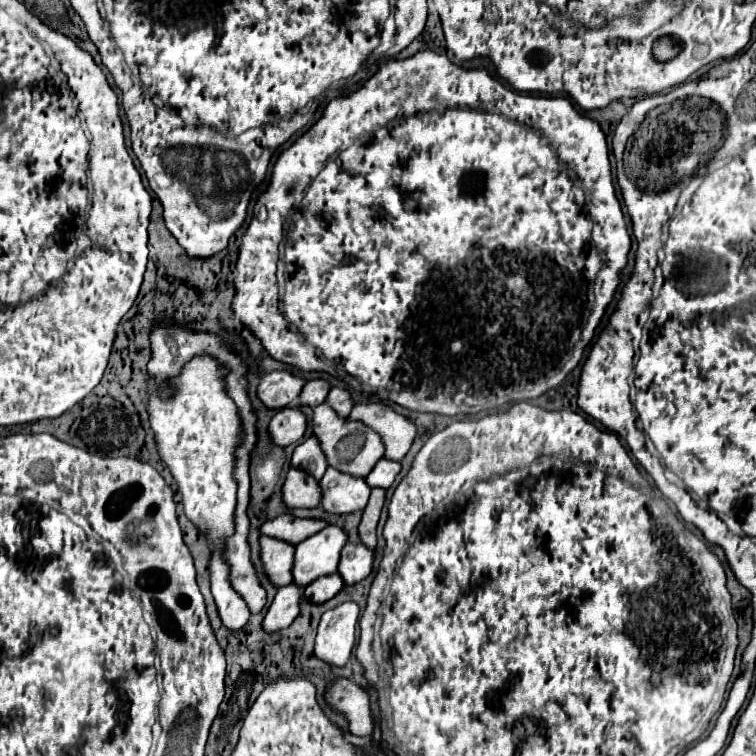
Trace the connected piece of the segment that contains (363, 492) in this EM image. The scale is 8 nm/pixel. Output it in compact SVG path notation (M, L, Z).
M334 467L326 469L326 491L322 505L328 513L352 513L364 509L370 487L364 477L352 477Z

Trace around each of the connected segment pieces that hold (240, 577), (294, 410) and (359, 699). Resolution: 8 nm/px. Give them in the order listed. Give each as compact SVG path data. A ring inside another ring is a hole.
M236 505L236 537L228 541L228 563L232 569L232 587L244 595L252 613L260 613L266 605L266 589L258 579L258 571L250 559L250 519L248 519L248 505Z
M284 407L270 421L270 435L276 445L286 447L304 437L308 429L308 417L300 407Z
M336 679L326 691L326 699L338 711L346 713L350 731L354 735L372 735L374 715L370 709L370 693L366 687L360 687L350 679Z

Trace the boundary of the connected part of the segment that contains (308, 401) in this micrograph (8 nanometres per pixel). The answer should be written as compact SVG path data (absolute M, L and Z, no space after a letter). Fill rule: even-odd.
M312 379L308 381L308 385L304 385L302 393L300 393L300 405L320 405L326 401L330 391L330 383L326 379Z

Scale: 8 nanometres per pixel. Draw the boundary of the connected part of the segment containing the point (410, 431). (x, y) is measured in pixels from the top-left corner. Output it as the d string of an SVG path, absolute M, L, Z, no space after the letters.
M380 401L358 403L352 409L350 417L360 419L366 425L372 425L372 429L376 429L384 437L384 443L386 443L384 457L394 461L404 459L404 455L412 447L418 433L416 423L412 419L408 419L406 415L400 415L394 407L384 405Z

